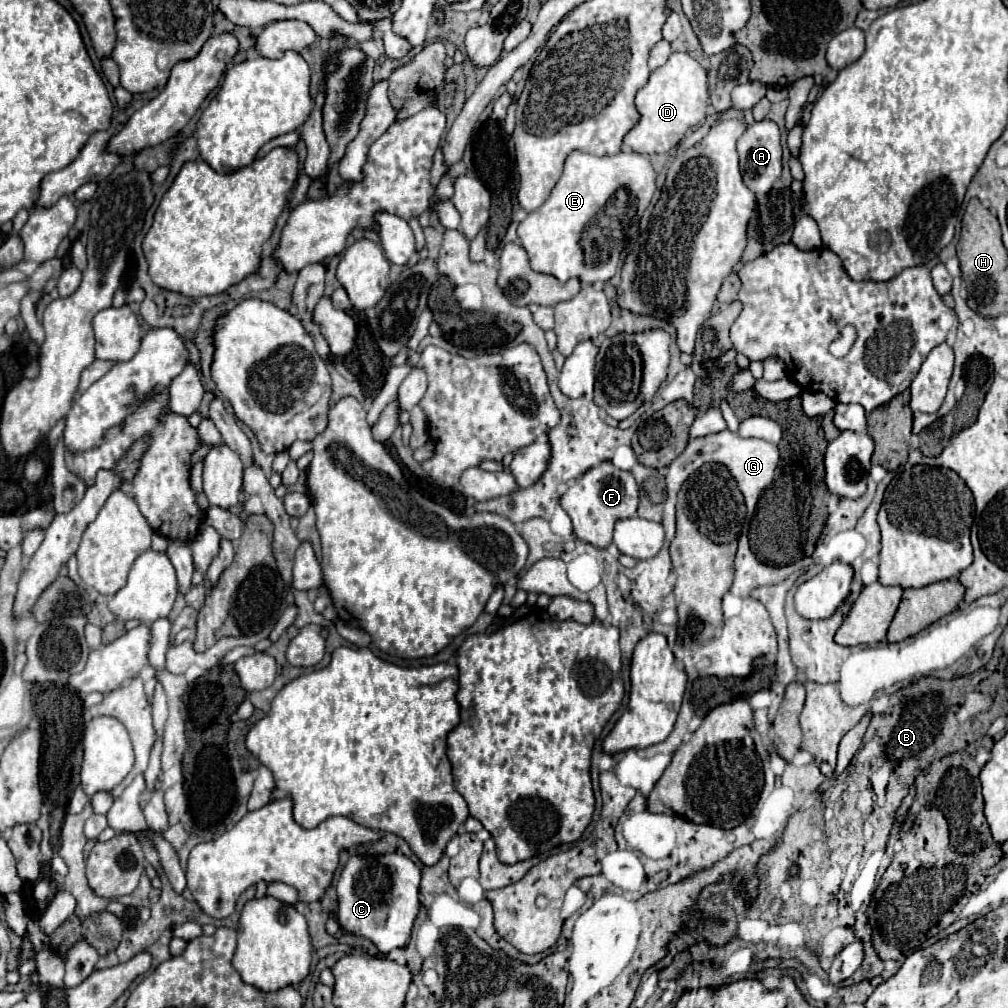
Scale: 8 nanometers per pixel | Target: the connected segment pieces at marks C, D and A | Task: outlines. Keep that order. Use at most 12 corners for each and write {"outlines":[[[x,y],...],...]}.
{"outlines":[[[354,853],[336,885],[340,927],[384,955],[406,947],[420,869]],[[672,53],[638,91],[624,143],[668,153],[706,117],[708,77]],[[750,125],[738,139],[748,189],[768,193],[782,173],[778,125]]]}

